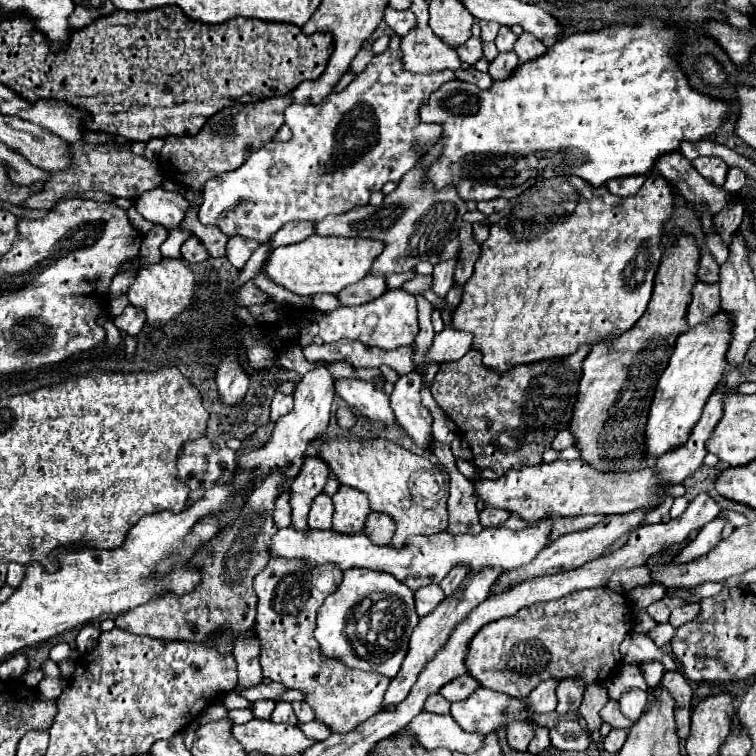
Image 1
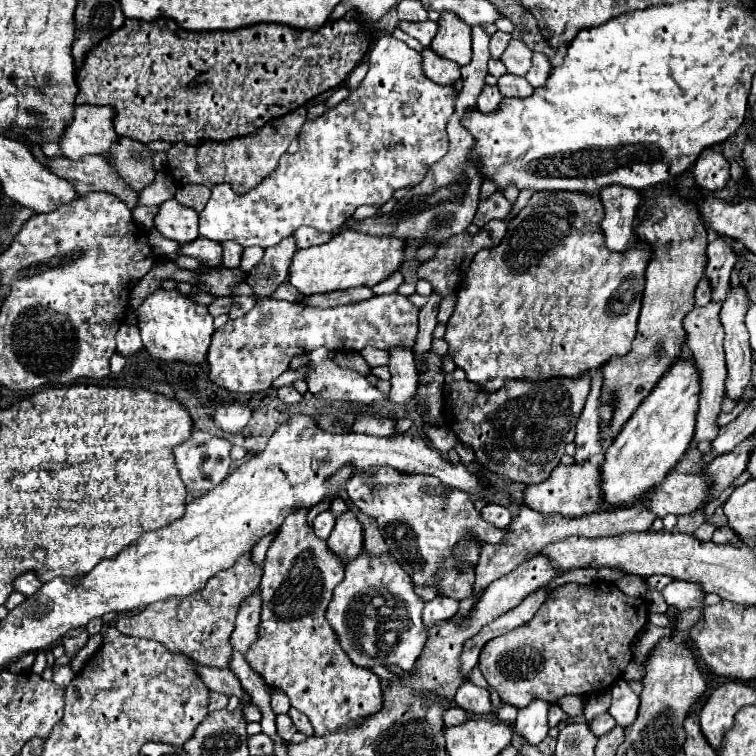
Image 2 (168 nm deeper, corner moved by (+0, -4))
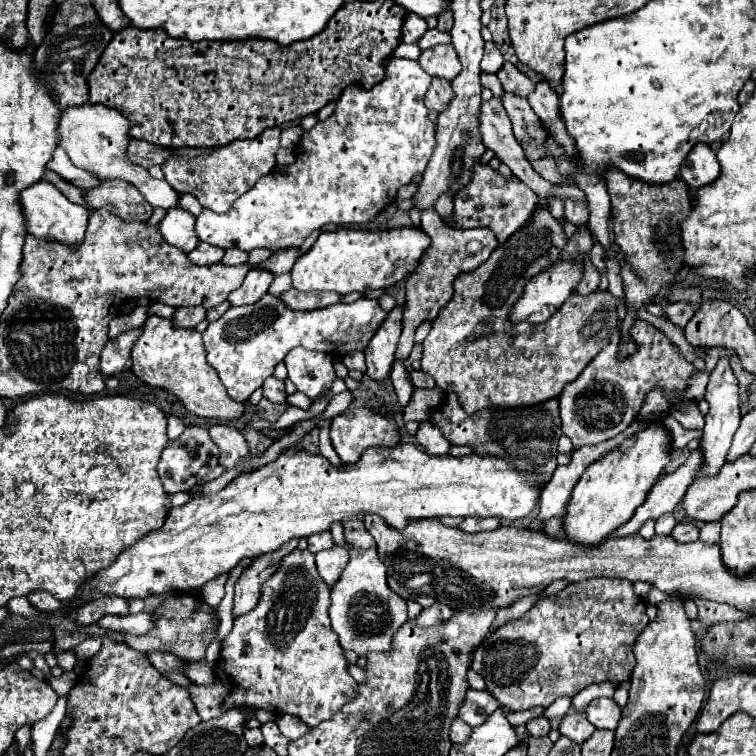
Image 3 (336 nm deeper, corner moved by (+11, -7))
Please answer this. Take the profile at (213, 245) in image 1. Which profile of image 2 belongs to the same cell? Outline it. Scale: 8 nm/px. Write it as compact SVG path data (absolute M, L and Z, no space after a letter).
M223 241L221 247L223 247L223 267L235 269L239 265L239 257L241 257L243 247L237 245L235 241Z

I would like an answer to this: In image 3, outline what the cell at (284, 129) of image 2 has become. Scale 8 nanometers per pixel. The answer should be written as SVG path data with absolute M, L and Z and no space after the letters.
M268 128L254 140L236 140L210 154L200 154L198 158L172 156L172 160L162 164L162 170L164 170L166 182L176 192L196 196L198 202L212 212L228 212L236 198L248 192L258 182L258 178L274 170L276 152L280 148L278 142L280 142L280 128Z

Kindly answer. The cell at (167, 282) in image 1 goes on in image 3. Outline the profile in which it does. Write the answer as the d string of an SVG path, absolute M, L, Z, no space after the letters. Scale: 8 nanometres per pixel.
M158 316L148 318L146 324L144 324L144 334L136 340L136 344L132 348L132 372L148 386L172 392L178 398L178 402L184 404L186 412L190 412L194 416L218 418L218 420L236 420L244 414L244 404L236 402L228 396L224 384L220 384L220 378L218 378L216 370L212 366L208 366L202 336L194 328L174 328L172 322L166 320L166 318L158 318Z

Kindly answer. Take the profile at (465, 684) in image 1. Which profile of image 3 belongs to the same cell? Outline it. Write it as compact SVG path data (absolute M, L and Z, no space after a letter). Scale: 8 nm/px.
M468 690L466 700L460 706L460 718L470 726L480 726L498 708L500 704L488 690Z

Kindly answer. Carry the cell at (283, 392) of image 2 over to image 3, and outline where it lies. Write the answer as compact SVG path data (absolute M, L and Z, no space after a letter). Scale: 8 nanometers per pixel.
M274 376L266 378L264 384L262 384L262 392L264 392L264 398L268 398L268 400L274 402L274 404L282 404L282 402L286 402L284 380L278 380L278 378L274 378Z

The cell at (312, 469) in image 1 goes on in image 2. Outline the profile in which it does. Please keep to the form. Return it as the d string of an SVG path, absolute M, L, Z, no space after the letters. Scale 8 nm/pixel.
M307 509L291 513L267 551L265 571L259 585L263 601L259 641L249 649L245 659L269 687L281 689L289 695L291 705L309 717L315 735L327 735L339 729L353 729L359 721L379 713L379 709L383 709L383 693L379 677L371 669L353 665L327 625L325 609L331 601L333 589L343 581L343 563L335 553L331 553L327 541L315 537L311 525L307 523L307 513Z

